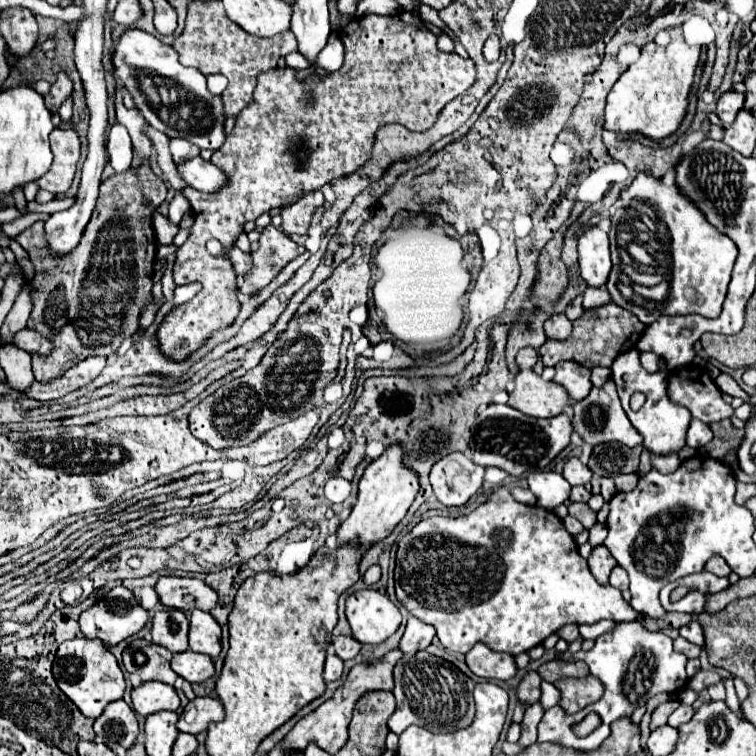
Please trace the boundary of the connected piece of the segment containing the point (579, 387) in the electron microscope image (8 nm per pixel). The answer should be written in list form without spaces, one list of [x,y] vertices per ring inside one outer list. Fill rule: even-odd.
[[[559,363],[555,369],[555,377],[553,381],[563,385],[569,391],[569,397],[575,401],[585,399],[591,391],[591,371],[577,365],[577,363]]]

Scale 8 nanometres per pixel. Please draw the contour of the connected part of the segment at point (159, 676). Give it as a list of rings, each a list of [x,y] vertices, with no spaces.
[[[133,639],[123,651],[123,665],[129,673],[137,673],[141,681],[161,681],[173,685],[177,675],[171,669],[173,653],[161,645]]]

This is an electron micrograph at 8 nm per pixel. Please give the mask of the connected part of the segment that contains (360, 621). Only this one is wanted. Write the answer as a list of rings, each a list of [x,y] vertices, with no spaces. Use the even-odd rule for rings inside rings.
[[[363,589],[349,595],[345,613],[353,639],[361,645],[383,643],[401,625],[401,613],[395,603],[375,589]]]

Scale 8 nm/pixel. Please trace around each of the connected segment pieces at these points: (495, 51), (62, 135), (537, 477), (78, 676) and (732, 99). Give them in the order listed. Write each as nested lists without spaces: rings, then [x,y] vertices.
[[[493,35],[493,39],[489,39],[489,41],[485,43],[485,59],[487,59],[487,61],[497,61],[497,59],[499,59],[499,53],[501,53],[499,37]]]
[[[55,129],[51,133],[51,151],[55,155],[49,173],[45,173],[37,185],[51,191],[53,195],[63,195],[69,191],[75,175],[75,165],[79,161],[81,143],[73,129]]]
[[[531,471],[527,475],[529,489],[537,495],[537,505],[553,511],[557,505],[569,499],[571,485],[563,479],[561,473],[555,471]]]
[[[79,637],[79,639],[61,643],[53,663],[53,675],[61,691],[79,707],[79,711],[85,717],[91,717],[91,719],[97,719],[103,713],[107,703],[123,699],[123,693],[125,693],[123,671],[119,669],[119,663],[109,651],[109,647],[99,639]]]
[[[727,91],[721,95],[721,99],[717,103],[717,115],[723,121],[725,129],[729,127],[729,123],[735,121],[737,113],[743,109],[743,103],[745,103],[745,95],[741,95],[737,91]]]

